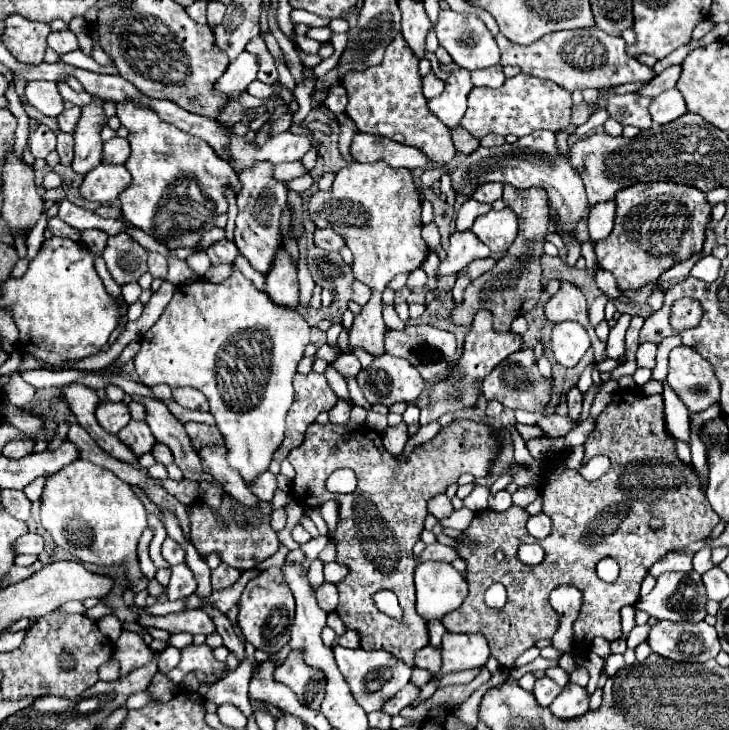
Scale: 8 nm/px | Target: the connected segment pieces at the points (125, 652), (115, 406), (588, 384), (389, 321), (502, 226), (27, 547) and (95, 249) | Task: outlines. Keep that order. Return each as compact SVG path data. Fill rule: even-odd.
M141 644L141 648L113 648L113 658L119 662L119 678L125 678L135 668L147 664L151 656L153 652L147 648L147 644Z
M101 402L99 404L99 424L111 432L117 434L123 426L127 426L131 420L129 408L125 402Z
M596 362L591 363L588 365L583 373L581 374L577 386L582 395L584 395L593 385L592 377L591 377L591 372L593 369L593 366L597 365Z
M383 306L383 319L386 325L392 329L402 330L405 322L401 322L401 318L397 316L393 306Z
M503 208L501 212L491 210L475 220L471 232L475 232L475 236L487 244L493 254L503 254L517 236L517 220L509 208Z
M33 532L19 536L13 544L13 552L17 554L41 554L41 550L43 550L43 538Z
M83 230L81 240L83 240L83 244L85 244L93 254L101 254L103 248L105 248L107 234L101 232L101 230Z

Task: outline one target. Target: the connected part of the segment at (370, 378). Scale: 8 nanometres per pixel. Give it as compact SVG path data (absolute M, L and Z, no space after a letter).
M379 356L369 368L363 368L357 376L357 384L363 390L369 404L393 406L397 402L413 402L425 388L425 380L403 358Z

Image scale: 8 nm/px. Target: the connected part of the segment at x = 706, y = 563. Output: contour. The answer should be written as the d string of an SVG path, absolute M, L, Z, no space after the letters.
M705 546L705 548L701 548L695 554L695 558L693 558L693 570L699 572L699 574L705 574L711 568L713 568L713 562L711 562L711 546Z

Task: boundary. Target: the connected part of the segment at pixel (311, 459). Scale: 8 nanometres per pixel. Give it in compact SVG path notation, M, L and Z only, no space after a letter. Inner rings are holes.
M455 420L449 428L443 428L433 440L417 446L411 456L401 460L391 456L377 432L367 432L361 440L351 434L343 440L343 426L337 424L311 424L307 440L289 452L297 476L293 480L293 496L303 506L303 490L309 492L309 500L337 500L339 524L333 534L337 544L337 564L349 568L349 574L337 582L339 590L339 618L349 630L359 632L363 650L385 650L407 666L415 666L415 652L429 644L427 622L415 610L415 556L413 544L419 540L423 520L427 514L429 498L445 492L465 472L473 472L475 478L489 476L491 466L497 460L501 448L499 430L477 424L471 420ZM337 468L351 468L357 474L357 490L351 494L333 494L325 488L325 480ZM377 590L391 590L397 594L403 608L403 618L393 620L373 604Z

